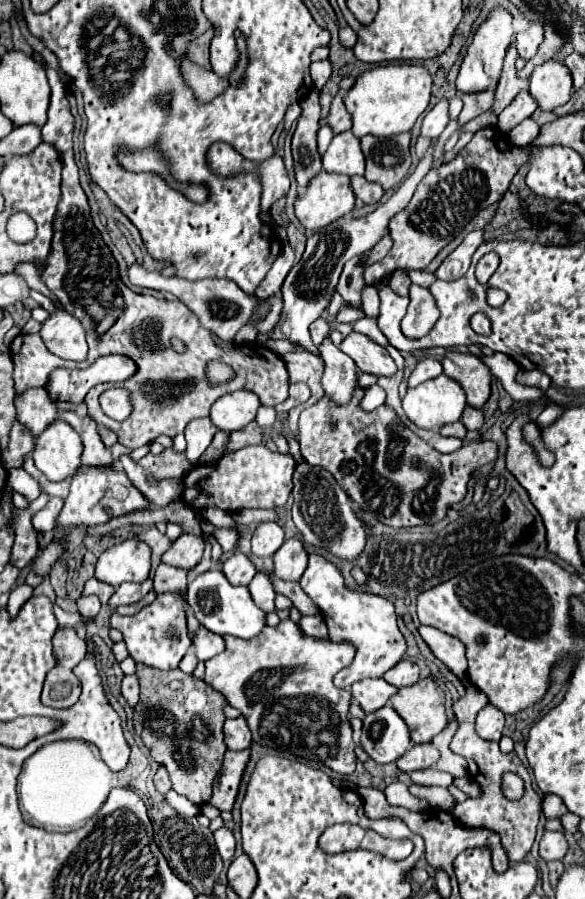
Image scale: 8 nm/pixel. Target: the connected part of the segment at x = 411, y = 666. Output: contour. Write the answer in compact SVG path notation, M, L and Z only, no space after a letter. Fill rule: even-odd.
M402 659L398 665L394 665L390 671L384 673L384 679L392 683L394 687L408 687L414 681L418 681L418 665L414 661Z

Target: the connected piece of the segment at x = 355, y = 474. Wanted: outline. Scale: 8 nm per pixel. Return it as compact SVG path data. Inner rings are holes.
M356 387L346 405L338 405L324 395L316 405L302 411L298 423L302 457L306 463L330 471L350 499L384 525L400 529L438 523L444 519L448 507L466 495L472 471L496 459L496 443L478 441L462 445L456 455L438 453L404 427L388 405L364 411L360 407L362 393L364 389ZM452 463L456 463L456 479Z

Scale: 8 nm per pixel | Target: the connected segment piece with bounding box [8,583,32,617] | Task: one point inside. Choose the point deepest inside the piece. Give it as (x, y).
(22, 593)

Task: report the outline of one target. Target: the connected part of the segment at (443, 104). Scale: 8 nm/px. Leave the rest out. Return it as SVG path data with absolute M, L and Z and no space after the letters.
M440 99L424 117L422 121L422 135L432 139L432 137L438 137L444 127L448 125L450 117L448 117L448 101L446 99Z

